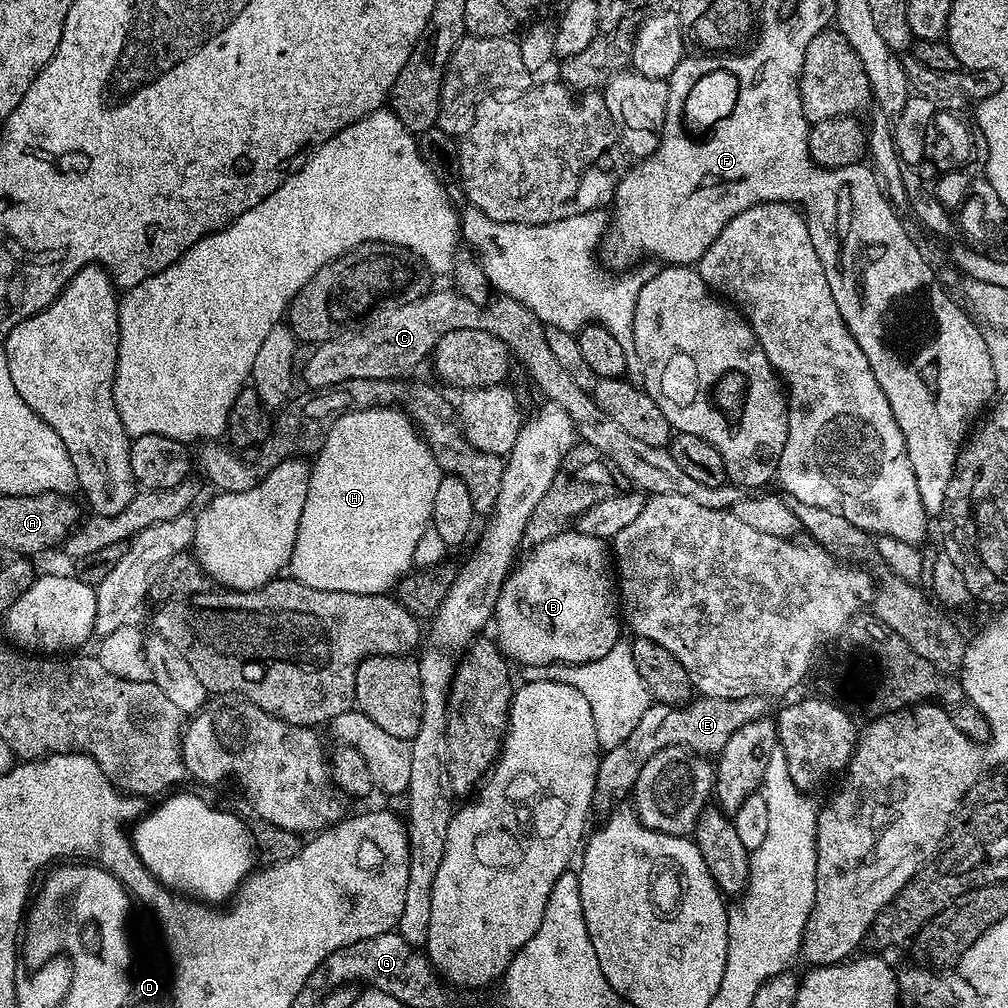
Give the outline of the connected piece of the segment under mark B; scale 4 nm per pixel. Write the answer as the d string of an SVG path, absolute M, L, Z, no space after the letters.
M565 530L554 538L535 545L529 552L532 553L525 560L523 557L513 567L509 573L507 582L505 582L498 594L498 602L496 603L496 611L494 613L494 628L496 624L494 639L500 645L500 651L504 653L509 661L515 662L517 660L520 666L530 668L534 666L546 666L547 664L585 664L586 662L594 662L598 658L610 654L612 647L622 638L622 632L620 632L620 624L622 628L622 608L618 603L618 580L614 575L614 564L610 559L609 545L590 534L582 534L575 530Z

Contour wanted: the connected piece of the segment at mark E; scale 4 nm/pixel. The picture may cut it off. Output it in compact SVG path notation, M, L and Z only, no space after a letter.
M700 696L679 706L649 703L646 714L642 714L642 722L634 726L630 738L601 755L596 775L595 807L608 810L617 802L623 801L620 799L635 789L638 774L642 774L642 766L646 766L646 762L650 762L650 758L654 758L654 754L658 754L663 748L687 748L706 757L719 754L726 742L730 742L730 738L738 730L742 730L742 726L746 726L746 722L763 720L769 715L768 704L770 700L766 696L747 696L733 700Z

